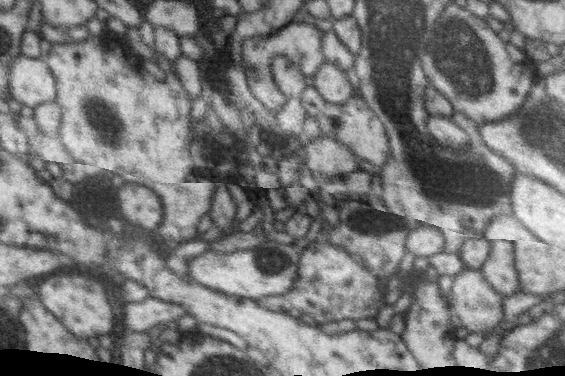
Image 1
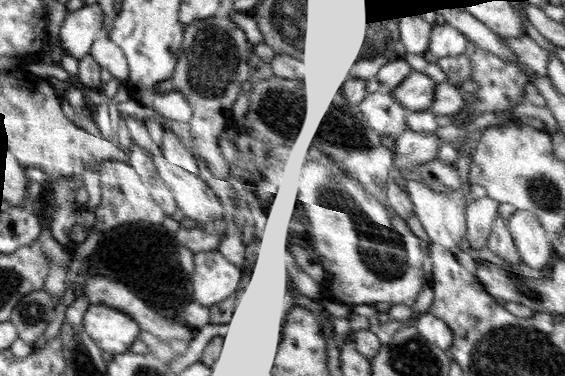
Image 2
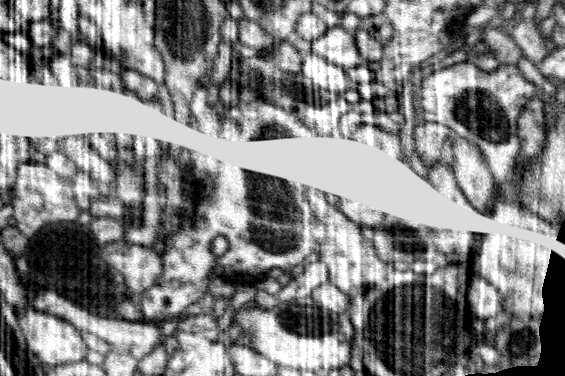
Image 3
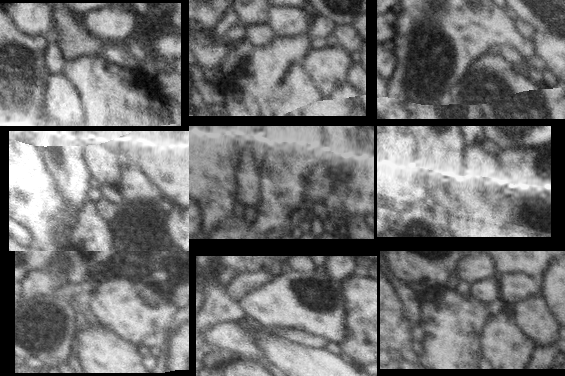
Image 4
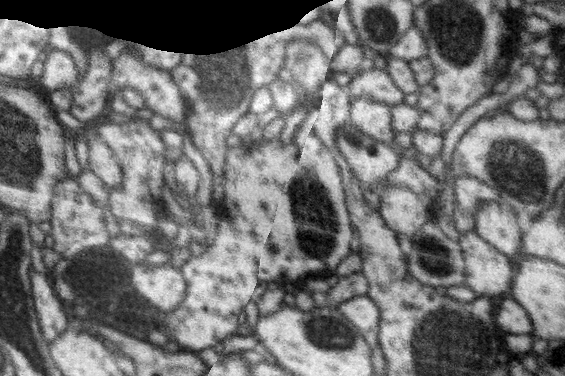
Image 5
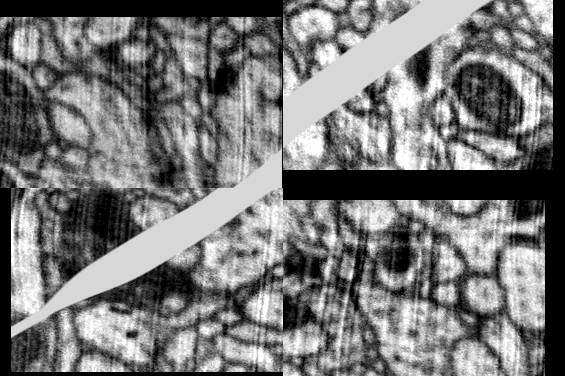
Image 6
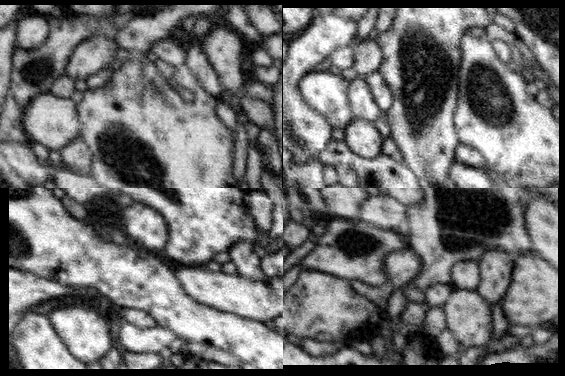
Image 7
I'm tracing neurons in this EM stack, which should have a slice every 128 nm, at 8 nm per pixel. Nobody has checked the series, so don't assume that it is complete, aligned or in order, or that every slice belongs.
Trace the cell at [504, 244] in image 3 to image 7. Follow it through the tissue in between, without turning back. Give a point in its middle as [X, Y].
[538, 293]

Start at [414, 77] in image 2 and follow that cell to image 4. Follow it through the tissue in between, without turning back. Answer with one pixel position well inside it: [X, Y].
[329, 67]

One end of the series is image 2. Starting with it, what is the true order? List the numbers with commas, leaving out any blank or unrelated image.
2, 3, 5, 6, 4, 1, 7

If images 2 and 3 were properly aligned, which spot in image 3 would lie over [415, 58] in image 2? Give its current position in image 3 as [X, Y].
[337, 12]

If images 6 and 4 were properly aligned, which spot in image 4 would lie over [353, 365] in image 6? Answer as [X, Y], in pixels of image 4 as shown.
[391, 352]

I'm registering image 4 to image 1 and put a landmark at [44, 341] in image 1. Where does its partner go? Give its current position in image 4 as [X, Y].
[86, 346]

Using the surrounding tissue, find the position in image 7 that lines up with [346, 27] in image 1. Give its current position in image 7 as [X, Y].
[374, 76]

